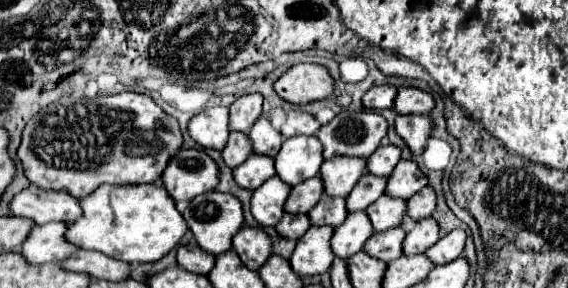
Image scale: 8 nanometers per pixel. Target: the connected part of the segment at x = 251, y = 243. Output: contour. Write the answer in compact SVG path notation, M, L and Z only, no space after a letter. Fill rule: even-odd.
M242 227L238 235L234 235L232 249L246 267L258 271L272 255L272 239L262 227Z

